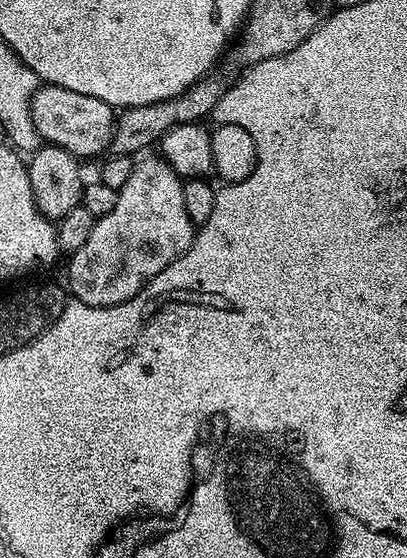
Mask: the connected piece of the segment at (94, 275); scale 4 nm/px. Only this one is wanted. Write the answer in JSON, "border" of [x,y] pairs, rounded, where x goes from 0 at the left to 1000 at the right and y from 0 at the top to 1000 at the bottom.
{"border":[[[376,276],[359,287],[339,285],[322,305],[322,319],[287,342],[287,360],[273,384],[238,389],[233,405],[214,434],[194,441],[189,452],[167,461],[167,522],[177,536],[201,538],[214,548],[283,548],[322,536],[364,509],[381,491],[391,491],[425,468],[469,443],[479,421],[479,405],[459,391],[459,369],[450,369],[450,323],[420,305],[410,289]]]}

